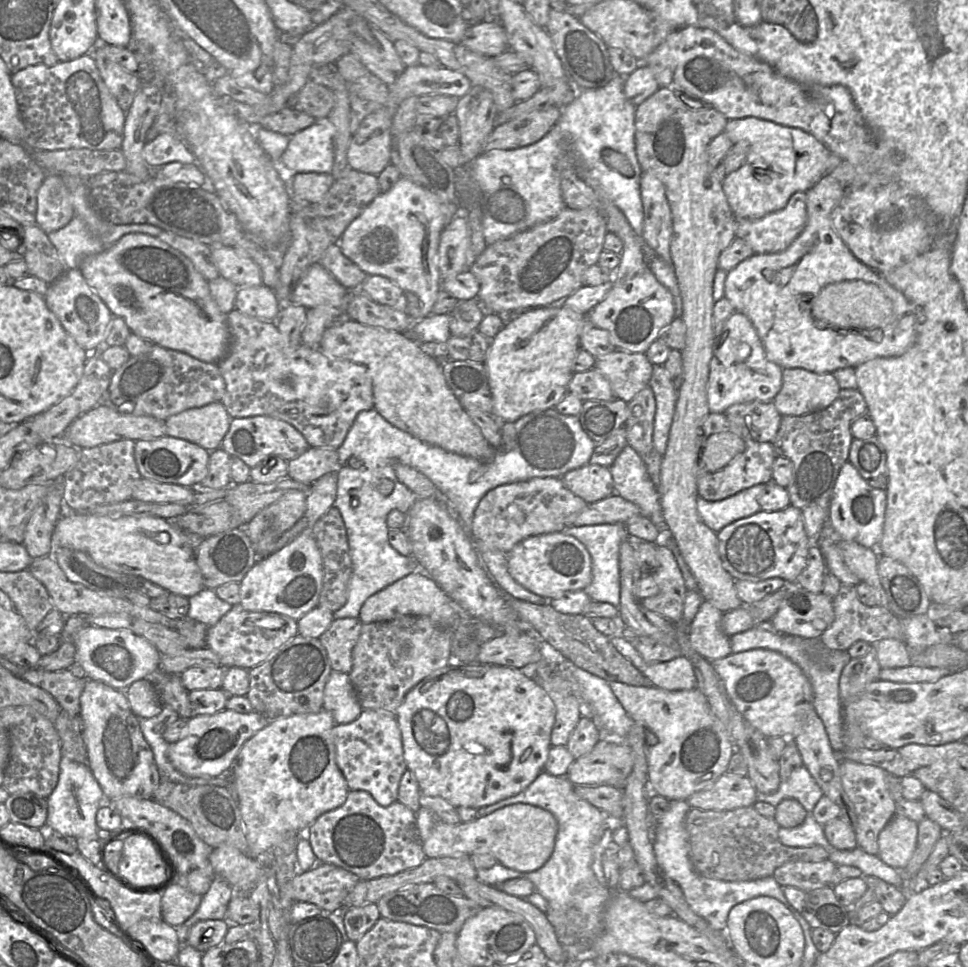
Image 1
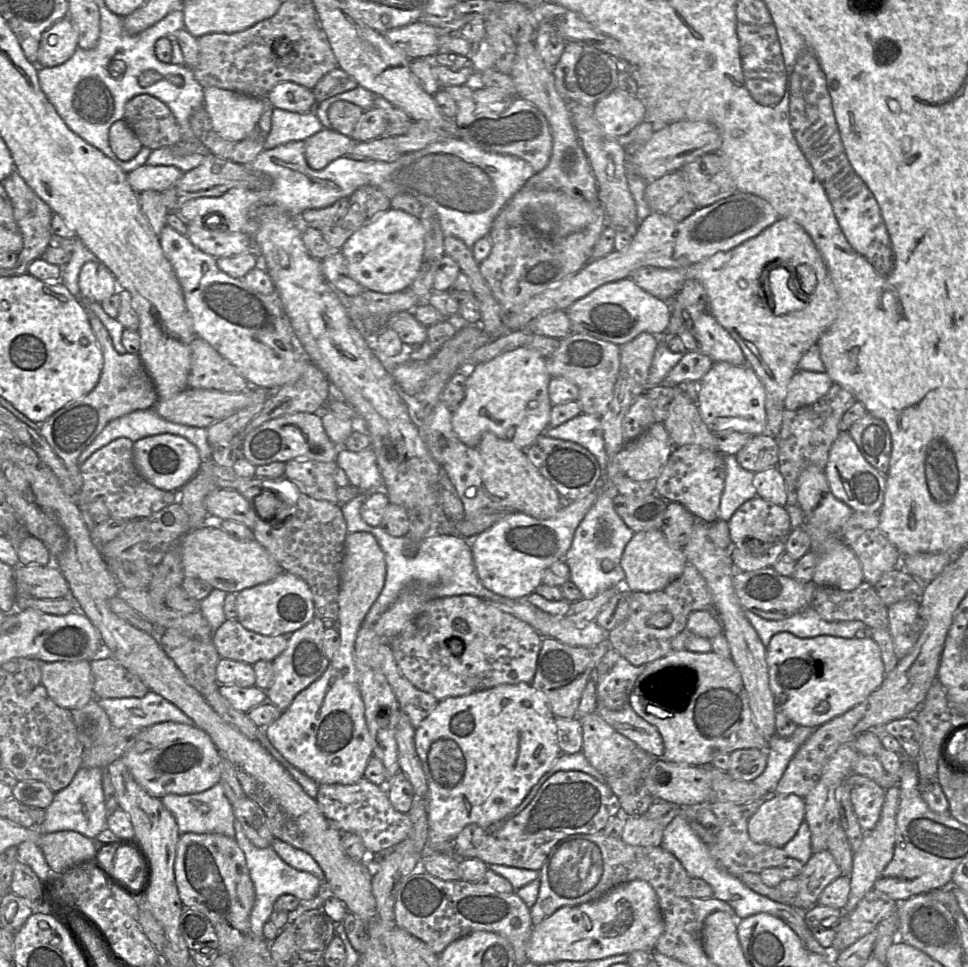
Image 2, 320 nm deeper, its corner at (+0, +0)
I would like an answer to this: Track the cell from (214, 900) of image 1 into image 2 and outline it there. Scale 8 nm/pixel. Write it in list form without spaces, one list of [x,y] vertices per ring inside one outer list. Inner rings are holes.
[[[237,819],[234,822],[234,830],[235,840],[245,855],[246,865],[255,888],[255,902],[250,914],[251,931],[255,937],[266,940],[263,935],[263,926],[269,921],[277,898],[284,894],[291,894],[300,901],[310,900],[317,894],[322,881],[309,872],[300,871],[288,865],[279,857],[272,846],[266,848],[254,846],[246,837]]]

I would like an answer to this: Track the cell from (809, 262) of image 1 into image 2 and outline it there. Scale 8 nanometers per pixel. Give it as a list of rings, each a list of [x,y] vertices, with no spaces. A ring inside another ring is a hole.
[[[779,218],[757,236],[750,238],[737,247],[729,251],[718,252],[689,267],[662,269],[647,266],[637,269],[630,277],[644,291],[667,302],[670,302],[676,296],[686,281],[697,280],[702,283],[708,296],[708,311],[739,344],[746,358],[746,363],[754,370],[764,386],[768,433],[775,437],[782,425],[787,386],[798,370],[800,359],[812,345],[817,344],[821,335],[836,319],[838,312],[836,288],[822,255],[806,230],[794,220]],[[800,265],[809,266],[815,275],[815,288],[809,296],[806,296],[803,290],[802,270],[805,268],[799,267]],[[778,267],[785,267],[791,274],[794,274],[794,280],[793,278],[791,280],[793,291],[800,293],[802,296],[801,301],[806,299],[806,305],[802,310],[793,311],[787,315],[776,315],[774,313],[775,305],[765,287],[768,274]]]

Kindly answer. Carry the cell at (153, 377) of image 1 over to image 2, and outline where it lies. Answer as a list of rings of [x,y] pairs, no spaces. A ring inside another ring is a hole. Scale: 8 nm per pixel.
[[[197,337],[191,342],[190,348],[188,388],[238,393],[250,386],[238,370],[205,340]]]

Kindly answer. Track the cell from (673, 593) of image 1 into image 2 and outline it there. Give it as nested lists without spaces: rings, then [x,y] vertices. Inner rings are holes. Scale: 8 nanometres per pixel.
[[[687,563],[683,573],[665,588],[649,593],[630,592],[627,618],[607,633],[610,648],[614,648],[633,665],[646,665],[673,652],[671,642],[686,629],[688,617],[692,612],[710,611],[714,607],[712,594],[705,579],[695,566]],[[659,612],[672,615],[673,619],[668,627],[655,628],[647,624],[649,618]]]

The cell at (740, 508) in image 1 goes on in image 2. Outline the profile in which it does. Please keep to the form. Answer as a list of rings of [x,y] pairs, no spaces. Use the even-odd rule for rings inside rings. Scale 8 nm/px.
[[[736,455],[723,456],[726,477],[717,517],[728,522],[742,504],[757,496],[757,490],[753,485],[755,473],[743,468]]]

